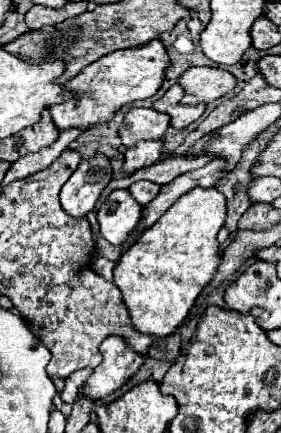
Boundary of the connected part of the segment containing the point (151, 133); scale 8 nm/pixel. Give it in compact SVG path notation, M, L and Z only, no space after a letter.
M144 107L132 109L120 127L122 145L134 147L138 141L160 141L166 135L168 127L170 117L166 117L164 113Z

